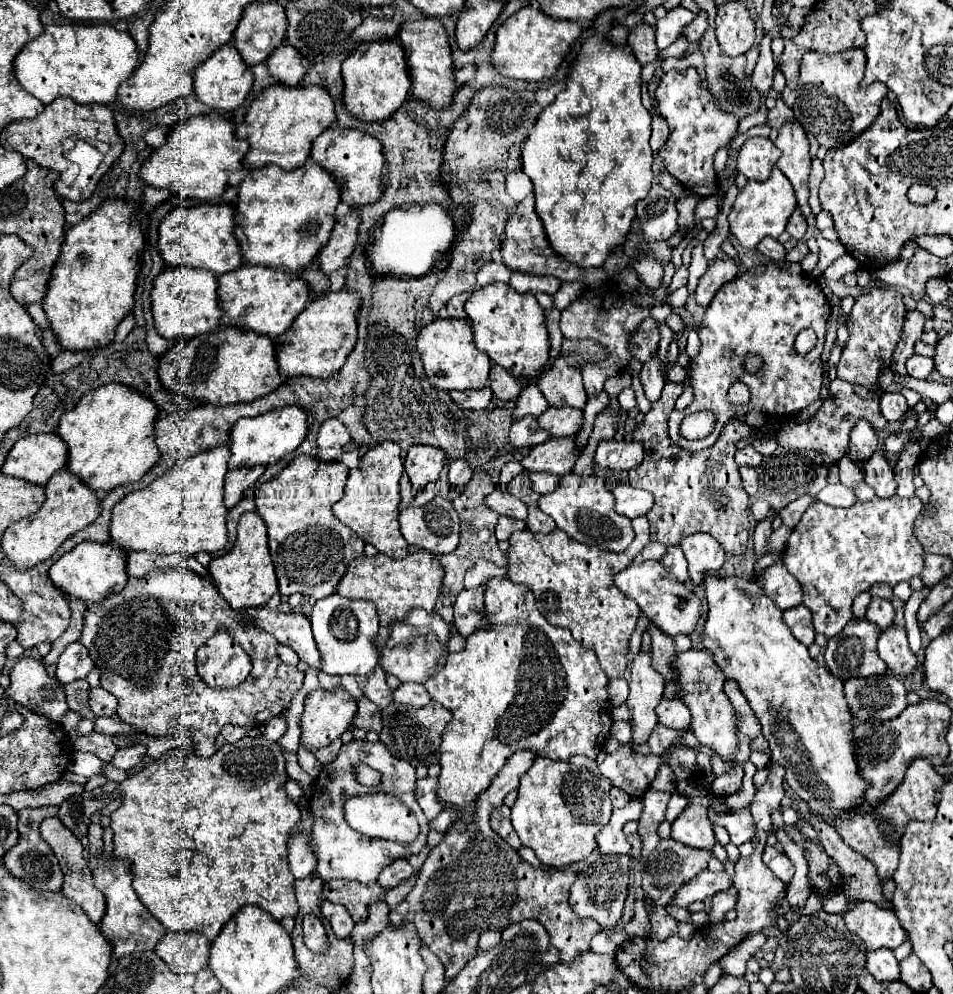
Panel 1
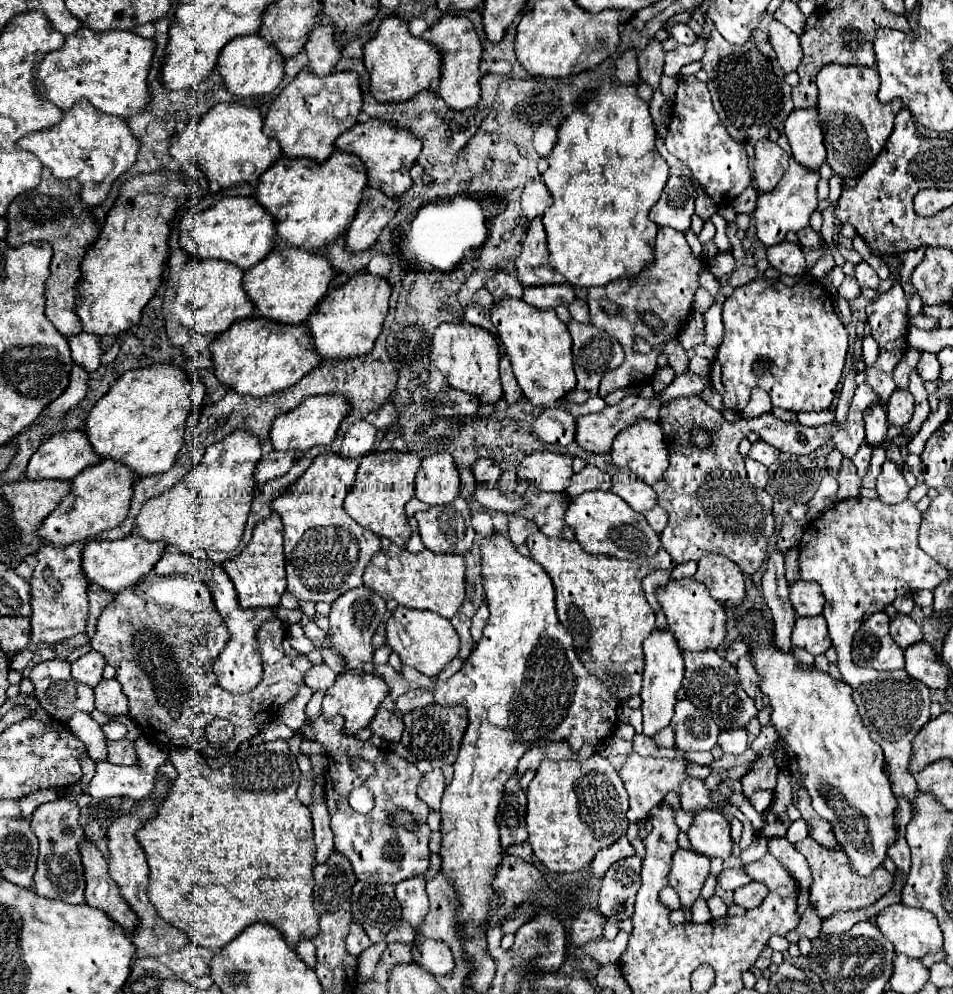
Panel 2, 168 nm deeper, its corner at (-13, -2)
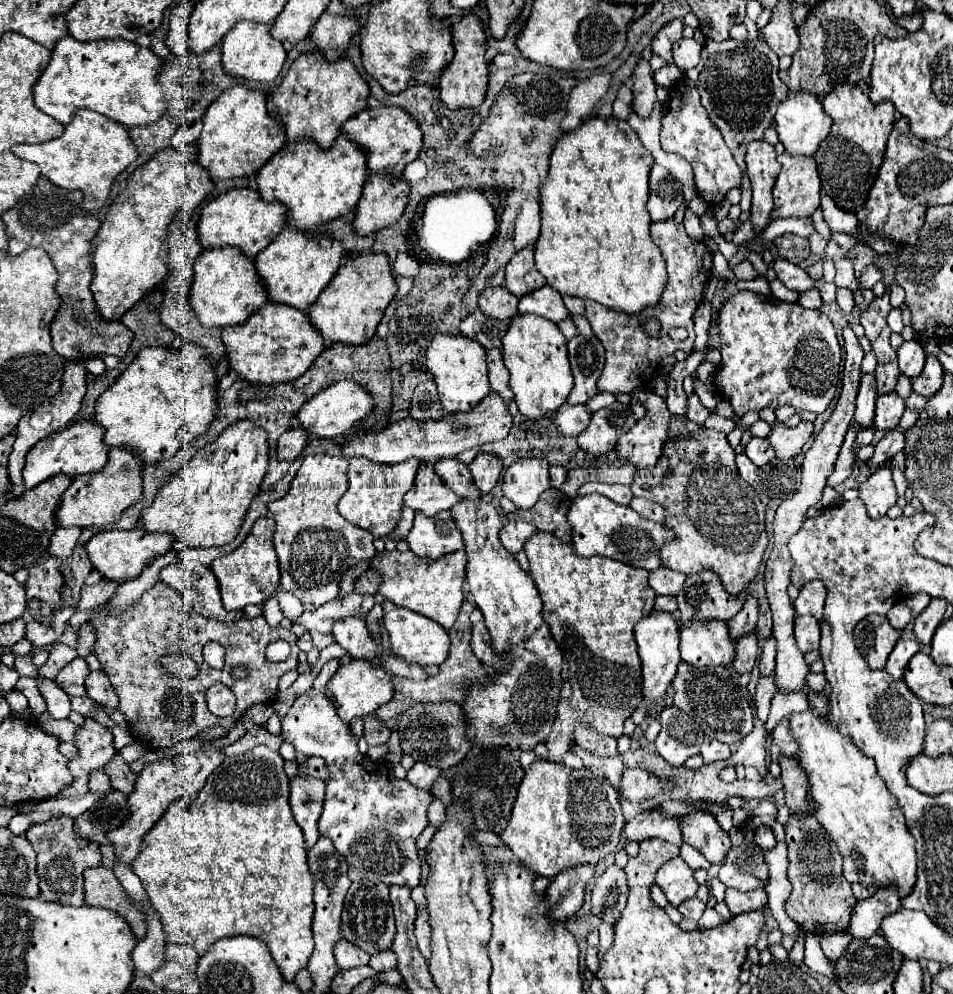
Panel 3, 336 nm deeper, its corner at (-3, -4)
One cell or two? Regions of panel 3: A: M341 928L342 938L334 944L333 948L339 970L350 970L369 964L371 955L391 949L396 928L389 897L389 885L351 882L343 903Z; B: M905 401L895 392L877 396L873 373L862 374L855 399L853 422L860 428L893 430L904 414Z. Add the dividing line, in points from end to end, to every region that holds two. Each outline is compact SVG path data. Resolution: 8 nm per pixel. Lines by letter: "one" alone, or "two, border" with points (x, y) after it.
A: two, border (342, 938), (353, 942), (370, 955)
B: two, border (877, 396), (874, 401), (873, 427)

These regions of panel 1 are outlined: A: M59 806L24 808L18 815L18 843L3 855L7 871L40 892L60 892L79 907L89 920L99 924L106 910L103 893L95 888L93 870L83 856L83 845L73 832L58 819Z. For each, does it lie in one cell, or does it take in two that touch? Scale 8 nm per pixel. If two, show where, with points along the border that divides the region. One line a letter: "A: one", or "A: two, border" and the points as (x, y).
A: two, border (56, 816), (46, 817), (38, 825), (38, 831), (50, 846), (62, 872), (60, 892)

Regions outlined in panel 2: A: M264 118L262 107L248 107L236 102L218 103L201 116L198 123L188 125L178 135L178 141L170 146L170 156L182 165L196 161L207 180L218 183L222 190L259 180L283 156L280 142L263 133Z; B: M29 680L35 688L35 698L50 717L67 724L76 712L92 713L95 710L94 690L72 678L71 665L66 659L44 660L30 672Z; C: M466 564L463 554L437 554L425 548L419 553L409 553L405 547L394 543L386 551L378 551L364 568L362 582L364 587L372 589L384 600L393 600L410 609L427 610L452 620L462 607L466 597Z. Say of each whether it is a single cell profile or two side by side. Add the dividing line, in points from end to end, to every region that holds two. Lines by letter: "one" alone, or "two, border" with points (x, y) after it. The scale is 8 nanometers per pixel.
A: one
B: one
C: one

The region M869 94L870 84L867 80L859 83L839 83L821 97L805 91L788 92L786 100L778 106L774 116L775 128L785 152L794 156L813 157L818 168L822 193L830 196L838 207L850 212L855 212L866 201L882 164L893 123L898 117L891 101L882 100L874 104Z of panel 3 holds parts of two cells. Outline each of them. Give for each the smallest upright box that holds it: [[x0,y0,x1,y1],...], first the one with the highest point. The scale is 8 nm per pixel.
[[813,80,898,212],[774,91,832,157]]

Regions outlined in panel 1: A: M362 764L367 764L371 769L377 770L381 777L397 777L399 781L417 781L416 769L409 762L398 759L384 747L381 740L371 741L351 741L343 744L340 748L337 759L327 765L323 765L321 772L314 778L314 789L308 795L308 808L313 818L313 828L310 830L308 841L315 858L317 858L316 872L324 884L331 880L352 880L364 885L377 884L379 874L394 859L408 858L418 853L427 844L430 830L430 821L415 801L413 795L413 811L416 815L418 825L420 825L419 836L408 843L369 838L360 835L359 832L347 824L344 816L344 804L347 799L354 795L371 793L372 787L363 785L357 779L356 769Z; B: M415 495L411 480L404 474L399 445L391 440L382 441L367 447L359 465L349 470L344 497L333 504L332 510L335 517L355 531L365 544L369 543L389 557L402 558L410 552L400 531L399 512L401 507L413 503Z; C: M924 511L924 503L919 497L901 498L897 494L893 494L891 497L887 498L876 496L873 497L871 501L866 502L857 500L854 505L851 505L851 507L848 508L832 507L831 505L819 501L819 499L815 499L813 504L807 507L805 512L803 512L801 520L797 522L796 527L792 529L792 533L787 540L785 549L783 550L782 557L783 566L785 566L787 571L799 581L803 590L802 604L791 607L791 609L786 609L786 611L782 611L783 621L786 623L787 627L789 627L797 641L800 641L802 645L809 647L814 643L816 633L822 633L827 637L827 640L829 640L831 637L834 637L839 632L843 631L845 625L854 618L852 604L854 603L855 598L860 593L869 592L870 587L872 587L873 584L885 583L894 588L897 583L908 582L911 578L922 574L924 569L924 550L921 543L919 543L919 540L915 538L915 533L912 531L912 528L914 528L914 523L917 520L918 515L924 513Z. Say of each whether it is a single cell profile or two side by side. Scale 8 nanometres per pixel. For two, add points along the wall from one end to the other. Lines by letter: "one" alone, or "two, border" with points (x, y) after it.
A: one
B: two, border (404, 474), (399, 479), (399, 503), (401, 506)
C: two, border (801, 604), (810, 611), (812, 625), (816, 632)

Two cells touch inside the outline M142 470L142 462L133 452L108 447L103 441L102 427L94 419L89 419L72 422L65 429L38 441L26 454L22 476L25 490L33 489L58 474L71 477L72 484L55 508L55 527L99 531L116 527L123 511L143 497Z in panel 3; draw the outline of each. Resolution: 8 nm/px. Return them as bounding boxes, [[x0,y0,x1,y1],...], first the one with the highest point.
[[22,419,110,490],[55,448,143,531]]

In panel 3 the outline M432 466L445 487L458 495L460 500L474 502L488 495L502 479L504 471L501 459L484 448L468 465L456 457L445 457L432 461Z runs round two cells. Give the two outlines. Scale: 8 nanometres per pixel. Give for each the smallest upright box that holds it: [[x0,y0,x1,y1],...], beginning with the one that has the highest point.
[[467,448,504,496],[432,457,485,502]]

